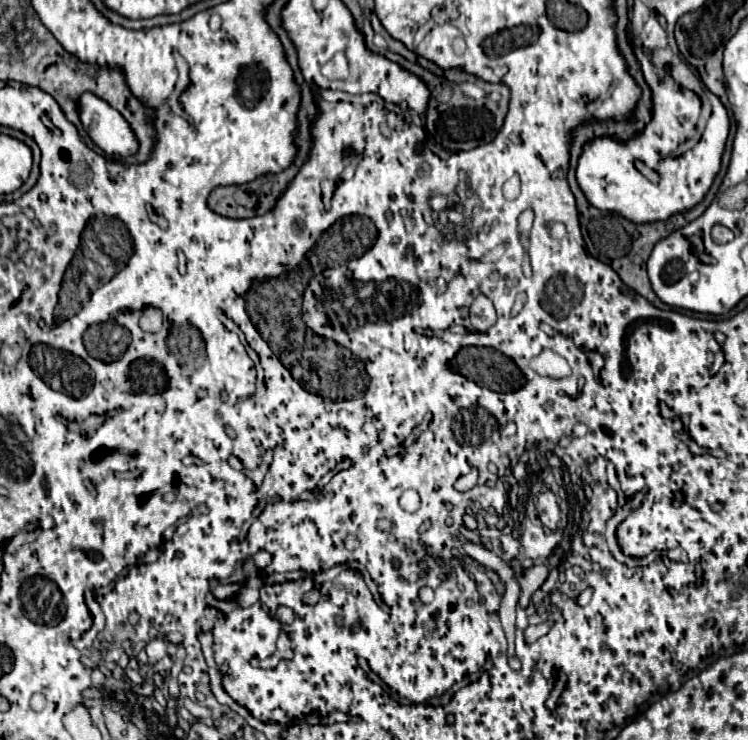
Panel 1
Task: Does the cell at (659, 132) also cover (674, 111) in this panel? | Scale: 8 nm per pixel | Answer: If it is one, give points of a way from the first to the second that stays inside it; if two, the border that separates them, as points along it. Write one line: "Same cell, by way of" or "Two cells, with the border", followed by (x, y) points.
Same cell, by way of (659, 131)

